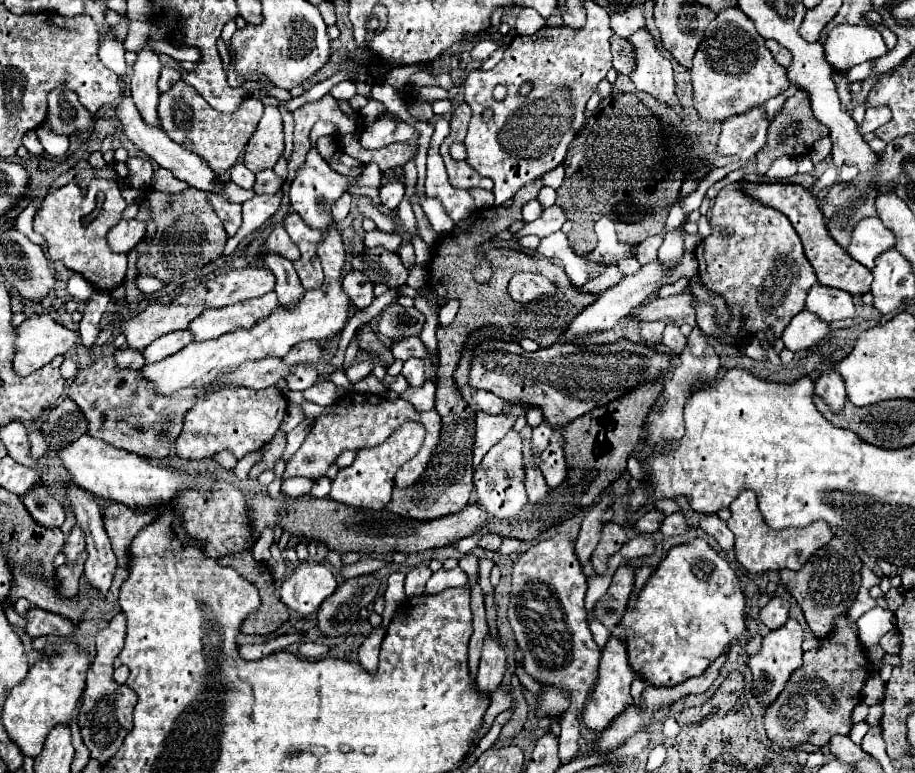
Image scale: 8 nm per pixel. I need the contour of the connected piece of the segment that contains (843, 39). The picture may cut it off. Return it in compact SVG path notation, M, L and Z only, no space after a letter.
M838 25L824 45L826 61L836 71L848 71L858 63L882 57L886 51L880 33L868 25Z

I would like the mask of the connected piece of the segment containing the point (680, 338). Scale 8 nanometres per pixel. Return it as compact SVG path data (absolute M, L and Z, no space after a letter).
M666 327L664 329L664 337L662 337L662 343L674 353L674 355L680 355L682 353L682 349L686 349L686 337L680 333L680 329L678 327Z

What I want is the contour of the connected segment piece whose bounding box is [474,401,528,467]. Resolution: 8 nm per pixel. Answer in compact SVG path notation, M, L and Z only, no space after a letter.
M508 403L506 405L506 413L498 413L498 415L486 415L482 411L476 411L476 435L474 435L474 467L480 465L482 457L488 453L488 449L492 445L496 445L506 433L508 429L516 423L516 419L526 413L528 407L518 403Z

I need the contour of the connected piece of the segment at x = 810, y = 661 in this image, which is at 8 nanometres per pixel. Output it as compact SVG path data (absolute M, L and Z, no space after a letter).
M846 615L840 617L836 621L836 629L834 633L820 641L820 645L808 653L804 653L804 663L800 669L796 669L786 687L782 689L780 697L766 707L766 713L764 713L764 729L766 729L766 735L770 741L774 741L778 747L782 749L798 749L800 745L804 743L812 743L816 747L826 747L828 741L832 739L832 735L848 735L850 729L852 729L852 709L856 703L860 703L860 689L864 685L864 681L868 679L870 675L870 661L862 649L862 645L858 643L858 637L856 637L856 631L850 627Z

